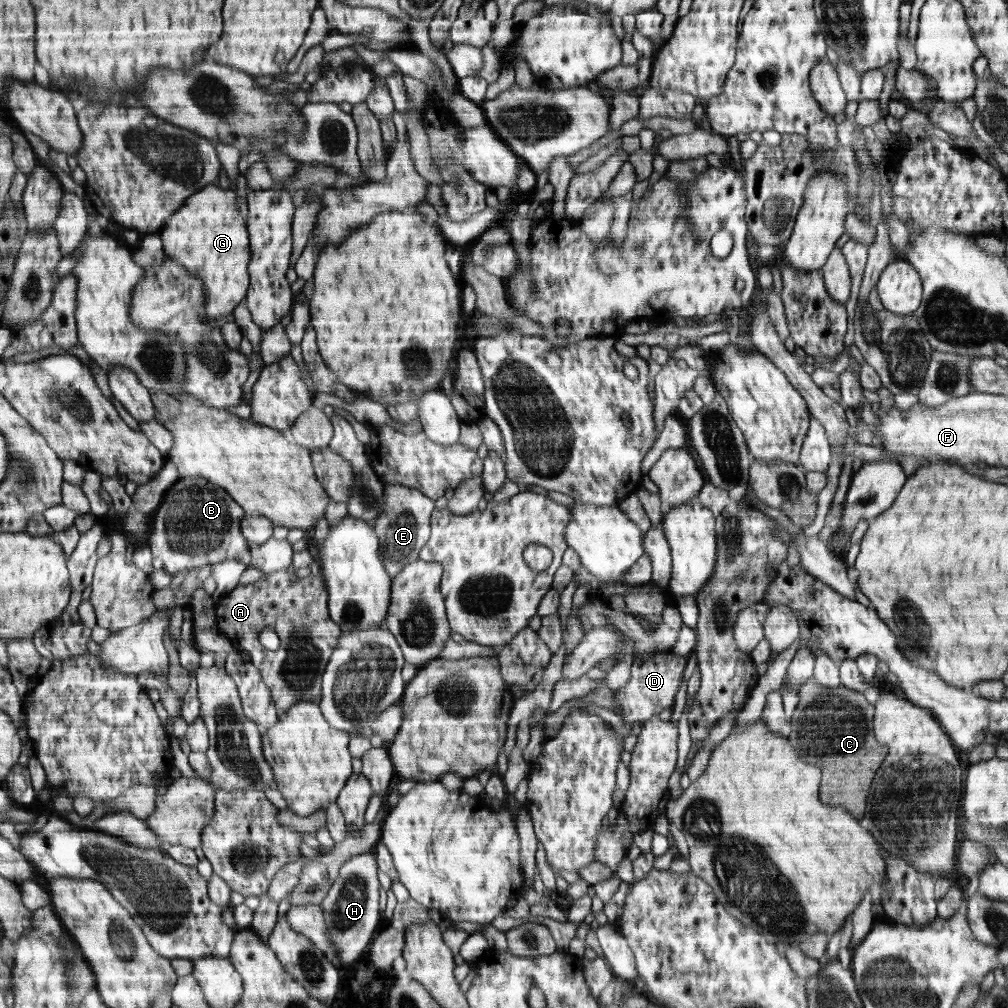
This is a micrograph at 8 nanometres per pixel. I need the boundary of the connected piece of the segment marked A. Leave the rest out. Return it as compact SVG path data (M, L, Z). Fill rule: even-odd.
M286 570L274 572L259 582L237 587L228 595L221 597L217 600L215 613L217 618L215 631L226 636L237 648L251 657L251 663L258 668L263 681L270 689L279 717L286 717L287 712L298 702L319 704L322 700L323 674L326 672L331 655L339 645L340 638L345 633L344 629L331 619L329 592L323 576L310 575L308 578L292 579ZM264 628L274 630L280 637L281 646L276 652L260 644L259 634Z

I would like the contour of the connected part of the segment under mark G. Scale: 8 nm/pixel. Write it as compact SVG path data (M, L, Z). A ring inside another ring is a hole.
M207 185L191 194L182 206L158 232L163 250L172 260L180 262L190 274L204 282L206 316L212 319L227 316L244 300L251 286L248 264L252 250L244 218L238 212L238 196L230 188Z

